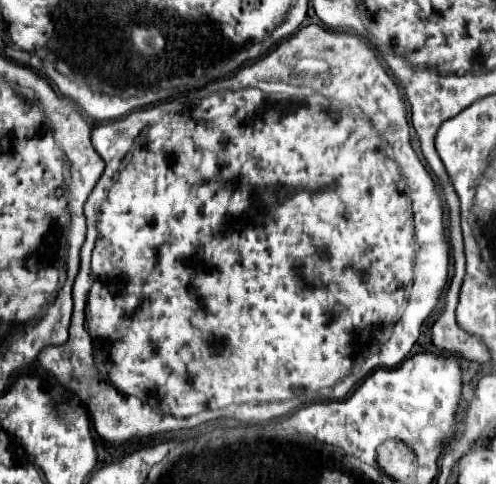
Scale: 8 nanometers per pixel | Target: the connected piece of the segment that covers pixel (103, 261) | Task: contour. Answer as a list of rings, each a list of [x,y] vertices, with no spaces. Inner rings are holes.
[[[312,24],[312,25],[308,25],[308,26],[306,26],[306,27],[309,27],[309,29],[311,29],[311,37],[318,37],[318,41],[320,41],[320,49],[318,49],[318,51],[320,51],[320,59],[324,59],[324,61],[326,61],[326,63],[328,63],[328,65],[330,65],[330,71],[328,71],[328,79],[326,79],[326,83],[328,83],[328,89],[330,89],[330,95],[332,95],[332,97],[334,97],[334,99],[338,99],[338,101],[342,101],[342,103],[348,103],[348,105],[358,105],[358,107],[360,107],[360,109],[362,109],[362,111],[364,111],[364,115],[366,115],[366,117],[368,117],[368,119],[370,119],[370,121],[372,121],[372,123],[374,123],[374,125],[372,125],[372,123],[370,123],[370,121],[368,121],[368,119],[366,119],[366,121],[364,121],[364,119],[362,119],[362,117],[356,117],[356,115],[348,115],[348,117],[346,117],[346,115],[338,115],[338,117],[336,117],[336,115],[330,115],[330,113],[326,113],[326,109],[322,109],[322,107],[320,107],[320,105],[314,105],[314,103],[312,103],[312,99],[316,99],[316,97],[322,97],[322,95],[314,95],[314,97],[308,97],[308,99],[304,99],[304,101],[290,101],[290,99],[284,99],[284,101],[278,101],[278,99],[272,99],[272,97],[270,97],[270,95],[264,95],[264,93],[262,93],[262,91],[260,91],[260,89],[250,89],[250,91],[246,91],[246,89],[240,89],[240,91],[230,91],[230,89],[222,89],[222,91],[214,91],[214,93],[210,93],[210,95],[206,95],[206,97],[194,97],[194,99],[192,99],[192,97],[184,97],[184,99],[176,99],[176,101],[175,101],[175,100],[170,100],[170,102],[171,102],[171,103],[168,103],[168,104],[170,104],[170,105],[171,105],[171,109],[170,109],[170,111],[168,111],[168,105],[158,105],[158,107],[152,107],[152,109],[144,109],[144,111],[134,111],[134,112],[132,112],[132,113],[130,113],[130,115],[128,115],[128,117],[124,117],[124,119],[116,119],[116,121],[110,121],[110,123],[104,123],[104,125],[100,125],[100,127],[96,127],[96,129],[94,129],[94,131],[92,131],[92,145],[94,145],[94,149],[96,149],[96,151],[98,151],[98,155],[100,155],[100,157],[102,157],[102,159],[104,159],[104,163],[106,163],[106,171],[104,171],[104,175],[102,175],[102,177],[100,177],[100,181],[98,181],[98,183],[96,183],[96,187],[94,187],[94,191],[92,191],[92,193],[90,193],[90,197],[88,197],[88,201],[86,201],[86,205],[84,205],[84,213],[86,213],[86,223],[88,223],[88,233],[86,233],[86,241],[84,241],[84,247],[82,247],[82,253],[80,253],[80,257],[82,257],[82,263],[80,263],[80,273],[78,273],[78,277],[76,277],[76,283],[74,283],[74,289],[72,289],[72,299],[74,299],[74,313],[72,313],[72,325],[70,325],[70,339],[68,339],[68,341],[66,341],[66,343],[64,343],[64,345],[60,345],[60,347],[46,347],[46,349],[42,349],[42,353],[40,353],[40,355],[38,355],[38,363],[40,363],[40,367],[42,367],[42,369],[44,369],[44,371],[45,371],[45,372],[46,372],[46,373],[47,373],[47,375],[48,375],[48,376],[49,376],[49,377],[50,377],[50,378],[52,378],[52,379],[53,379],[53,380],[56,380],[56,382],[58,382],[58,385],[59,385],[59,386],[60,386],[60,387],[62,387],[62,390],[59,390],[59,391],[63,391],[63,392],[65,392],[65,393],[66,393],[66,394],[70,394],[70,395],[73,395],[73,396],[74,396],[74,397],[78,397],[78,399],[80,399],[80,401],[82,401],[82,405],[84,405],[84,407],[86,407],[86,409],[88,409],[88,413],[90,413],[90,417],[92,417],[92,423],[94,423],[94,429],[96,429],[96,433],[98,433],[98,435],[100,435],[100,437],[102,437],[102,439],[106,439],[106,441],[108,441],[108,443],[114,443],[114,445],[122,445],[122,443],[126,443],[126,441],[130,441],[130,439],[138,439],[138,437],[150,437],[150,435],[156,435],[156,433],[164,433],[164,431],[172,431],[172,429],[188,429],[188,427],[196,427],[196,425],[198,425],[198,423],[202,423],[202,421],[206,421],[206,419],[208,419],[208,417],[206,417],[206,415],[208,415],[208,413],[200,413],[200,415],[196,415],[196,417],[190,417],[190,419],[178,419],[178,417],[172,417],[172,415],[162,415],[162,413],[158,413],[158,411],[154,411],[154,409],[152,409],[152,407],[150,407],[150,405],[144,405],[144,403],[140,403],[140,399],[142,399],[142,401],[146,401],[146,399],[148,399],[148,391],[150,391],[150,389],[154,389],[154,381],[156,381],[156,377],[157,377],[157,378],[158,378],[158,379],[157,379],[157,383],[156,383],[156,389],[157,389],[157,391],[162,391],[162,384],[166,384],[166,387],[167,387],[167,378],[166,378],[166,380],[165,380],[165,382],[163,382],[163,383],[162,383],[162,376],[160,376],[160,378],[159,378],[159,377],[158,377],[158,373],[160,373],[160,367],[178,367],[178,363],[184,363],[184,367],[186,367],[186,375],[188,375],[188,377],[190,377],[190,381],[192,381],[192,385],[194,385],[194,387],[196,387],[196,389],[198,389],[198,391],[202,391],[202,393],[204,393],[204,395],[206,395],[206,399],[208,399],[208,407],[210,407],[210,405],[212,405],[212,403],[216,403],[216,409],[218,409],[218,407],[220,407],[220,405],[222,405],[222,407],[226,407],[226,405],[232,405],[232,403],[246,403],[246,401],[260,401],[260,403],[274,403],[274,401],[288,401],[288,399],[294,399],[294,397],[302,397],[302,395],[306,395],[306,393],[318,393],[318,397],[322,397],[322,399],[340,399],[340,391],[351,391],[351,389],[353,389],[353,388],[354,388],[354,387],[355,387],[355,386],[356,386],[356,385],[358,385],[358,384],[359,384],[359,383],[358,383],[358,382],[361,382],[361,381],[363,381],[363,380],[364,380],[364,378],[365,378],[365,377],[366,377],[366,376],[368,376],[368,375],[369,375],[369,374],[370,374],[370,373],[371,373],[371,367],[359,367],[359,364],[358,364],[358,360],[352,360],[352,357],[355,357],[355,356],[354,356],[354,354],[353,354],[353,353],[354,353],[354,347],[352,347],[352,337],[354,337],[354,333],[360,333],[360,331],[362,331],[362,329],[366,329],[366,327],[374,327],[374,325],[382,325],[382,323],[384,323],[384,321],[386,321],[386,319],[388,319],[388,321],[392,321],[392,319],[396,319],[396,313],[398,313],[398,295],[400,295],[400,291],[402,291],[402,289],[404,289],[404,283],[410,283],[410,279],[414,279],[414,281],[412,281],[412,287],[410,287],[410,293],[408,293],[408,305],[406,305],[406,311],[404,311],[404,315],[402,315],[402,319],[400,319],[400,321],[398,321],[398,323],[396,323],[396,325],[394,325],[394,331],[392,331],[392,337],[390,337],[390,339],[388,339],[388,343],[384,343],[384,347],[382,347],[382,353],[380,353],[380,355],[378,355],[378,367],[398,367],[398,365],[400,365],[400,363],[402,363],[402,361],[404,361],[404,359],[406,359],[406,355],[408,355],[408,353],[410,353],[410,349],[412,349],[412,347],[414,347],[414,343],[416,343],[416,341],[418,341],[418,337],[420,337],[420,327],[422,327],[422,323],[424,323],[424,321],[426,321],[426,317],[428,317],[428,315],[430,315],[430,313],[432,313],[432,309],[434,309],[434,307],[436,307],[436,303],[438,303],[438,297],[440,297],[440,293],[442,293],[442,289],[444,289],[444,285],[446,285],[446,281],[448,281],[448,243],[446,243],[446,235],[444,235],[444,221],[442,221],[442,203],[440,203],[440,197],[438,197],[438,193],[436,193],[436,187],[434,187],[434,181],[432,181],[432,177],[430,177],[430,173],[428,173],[428,171],[426,171],[426,167],[424,167],[424,165],[422,165],[422,163],[420,163],[420,159],[418,159],[418,155],[416,155],[416,153],[414,153],[414,149],[412,149],[412,145],[410,145],[410,129],[408,129],[408,119],[407,119],[407,111],[406,111],[406,110],[407,110],[407,106],[406,106],[406,105],[404,105],[404,101],[402,101],[402,97],[400,97],[400,91],[398,91],[398,87],[396,87],[396,83],[394,83],[394,81],[392,81],[392,77],[390,77],[390,75],[388,75],[388,73],[386,73],[386,69],[384,69],[384,67],[382,67],[382,65],[380,65],[380,61],[378,61],[378,57],[376,57],[376,53],[374,53],[374,51],[372,51],[372,49],[370,49],[370,47],[368,47],[368,45],[366,45],[366,43],[364,43],[364,41],[362,41],[362,39],[360,39],[360,37],[356,37],[356,35],[352,35],[352,33],[334,33],[334,31],[326,31],[326,28],[323,28],[323,27],[320,27],[320,26],[319,26],[319,25],[316,25],[316,24]],[[374,127],[376,127],[376,129],[378,129],[378,131],[380,131],[380,133],[384,133],[384,137],[386,137],[386,141],[388,141],[388,143],[390,143],[390,145],[392,145],[392,149],[394,149],[394,161],[395,161],[395,162],[394,162],[394,163],[398,163],[398,167],[400,167],[400,169],[402,169],[402,175],[404,175],[404,179],[406,179],[406,183],[408,183],[408,187],[410,187],[410,191],[412,191],[412,192],[410,192],[410,193],[407,193],[407,194],[405,194],[405,195],[406,195],[406,196],[405,196],[405,197],[404,197],[404,193],[400,193],[400,191],[398,191],[398,185],[396,185],[396,183],[394,183],[394,181],[390,181],[390,175],[380,175],[380,173],[382,173],[382,171],[380,171],[380,169],[378,169],[378,167],[380,167],[380,165],[374,165],[374,163],[368,163],[368,155],[370,155],[370,153],[366,153],[366,145],[368,145],[368,141],[370,141],[370,143],[376,143],[376,141],[380,141],[380,135],[378,135],[378,133],[376,133],[376,129],[374,129]],[[136,137],[138,137],[138,141],[136,141],[136,145],[134,145],[134,153],[132,153],[132,159],[130,159],[130,163],[128,163],[128,165],[126,165],[126,169],[124,169],[124,171],[120,171],[120,175],[118,175],[118,179],[116,179],[116,183],[114,183],[114,177],[116,177],[116,173],[118,173],[118,167],[120,167],[120,161],[122,161],[122,159],[124,159],[124,157],[126,157],[126,153],[128,153],[128,149],[130,149],[130,147],[132,147],[132,143],[134,143],[134,139],[136,139]],[[336,149],[342,149],[342,151],[344,151],[344,155],[342,155],[342,157],[338,157],[338,153],[336,153]],[[362,165],[366,165],[366,167],[364,167],[364,171],[366,171],[366,175],[370,175],[370,177],[366,177],[366,179],[358,179],[358,175],[362,175],[362,173],[358,173],[358,171],[360,171],[360,169],[362,169]],[[242,169],[254,169],[254,183],[246,183],[246,187],[242,187],[242,183],[234,183],[234,179],[238,179],[238,175],[242,175]],[[106,195],[108,195],[108,201],[107,201],[107,203],[106,203],[106,205],[102,205],[102,201],[104,201],[104,199],[106,199]],[[412,207],[414,207],[414,223],[416,223],[416,237],[414,237],[414,235],[412,235],[412,231],[414,231],[414,223],[412,223],[412,221],[410,221],[410,217],[408,217],[408,211],[412,211]],[[316,239],[322,239],[322,249],[324,249],[324,247],[326,247],[326,249],[328,249],[328,251],[326,251],[326,255],[330,255],[330,263],[326,263],[326,259],[318,259],[318,257],[320,257],[320,251],[322,251],[322,249],[320,249],[320,247],[318,247],[318,241],[316,241]],[[414,253],[415,253],[415,256],[414,256],[414,257],[413,257],[413,258],[412,258],[412,259],[413,259],[413,262],[415,262],[415,263],[414,263],[414,269],[412,269],[412,267],[406,267],[406,261],[404,261],[404,267],[400,267],[400,265],[402,265],[402,263],[396,263],[396,257],[412,257],[412,255],[414,255]],[[126,335],[132,335],[132,341],[136,341],[136,343],[126,343]],[[92,343],[94,343],[94,359],[96,359],[96,361],[98,361],[98,363],[102,363],[102,365],[104,365],[104,369],[106,369],[106,373],[108,373],[108,381],[110,381],[110,383],[112,383],[112,385],[114,385],[114,387],[116,387],[116,389],[118,389],[118,391],[120,391],[120,393],[122,393],[122,395],[118,395],[118,393],[116,393],[116,389],[114,389],[114,387],[112,387],[112,385],[108,385],[108,383],[104,383],[104,381],[100,381],[100,379],[98,379],[98,369],[96,369],[96,365],[94,365],[94,359],[92,359]]]

